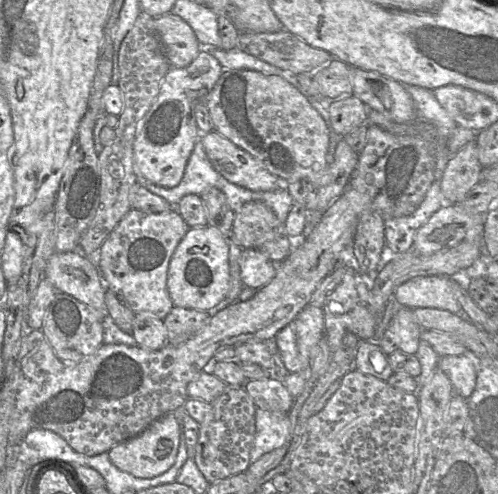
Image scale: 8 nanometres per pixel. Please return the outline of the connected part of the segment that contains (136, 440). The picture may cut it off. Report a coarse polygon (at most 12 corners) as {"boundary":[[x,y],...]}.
{"boundary":[[167,413],[108,452],[136,478],[173,465],[179,425]]}

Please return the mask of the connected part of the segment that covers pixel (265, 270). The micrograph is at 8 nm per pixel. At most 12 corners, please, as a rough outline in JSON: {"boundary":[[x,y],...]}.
{"boundary":[[243,248],[243,285],[262,288],[277,264],[259,250]]}

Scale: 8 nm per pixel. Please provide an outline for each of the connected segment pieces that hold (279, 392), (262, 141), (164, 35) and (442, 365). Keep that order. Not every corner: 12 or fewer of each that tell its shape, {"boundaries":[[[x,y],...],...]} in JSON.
{"boundaries":[[[274,377],[247,380],[259,409],[288,413],[295,399]],[[223,69],[213,130],[272,175],[323,186],[329,132],[287,80]],[[172,12],[155,27],[170,67],[201,51],[193,29]],[[470,352],[442,356],[437,367],[454,394],[465,399],[476,386],[478,362]]]}

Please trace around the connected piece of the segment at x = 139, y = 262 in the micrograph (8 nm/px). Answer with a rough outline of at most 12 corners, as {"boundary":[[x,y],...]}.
{"boundary":[[131,208],[102,243],[106,287],[134,313],[173,307],[169,262],[189,228],[176,208]]}

